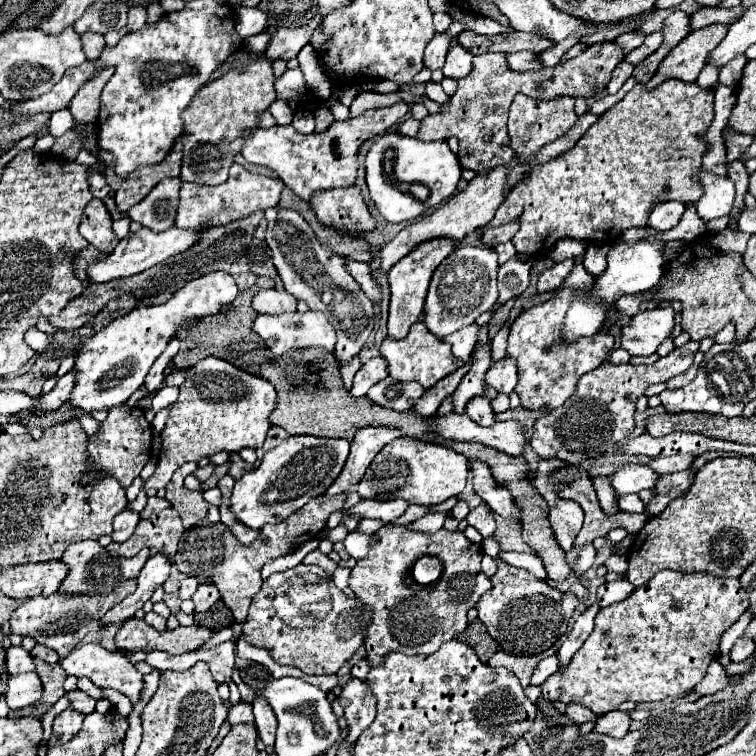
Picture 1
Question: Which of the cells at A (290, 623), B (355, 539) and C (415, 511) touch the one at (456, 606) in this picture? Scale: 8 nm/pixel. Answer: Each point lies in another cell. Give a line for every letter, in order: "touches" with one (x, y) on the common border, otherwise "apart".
A: touches (372, 613)
B: touches (369, 549)
C: touches (400, 525)

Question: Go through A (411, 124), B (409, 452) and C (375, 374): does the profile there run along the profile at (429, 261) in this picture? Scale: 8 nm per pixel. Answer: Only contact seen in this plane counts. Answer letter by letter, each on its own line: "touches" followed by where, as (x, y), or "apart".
A: apart
B: apart
C: apart

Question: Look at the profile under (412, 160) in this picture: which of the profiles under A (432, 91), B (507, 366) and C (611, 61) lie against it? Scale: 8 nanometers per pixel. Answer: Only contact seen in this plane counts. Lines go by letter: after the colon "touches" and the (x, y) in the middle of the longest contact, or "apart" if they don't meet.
A: apart
B: apart
C: touches (431, 140)

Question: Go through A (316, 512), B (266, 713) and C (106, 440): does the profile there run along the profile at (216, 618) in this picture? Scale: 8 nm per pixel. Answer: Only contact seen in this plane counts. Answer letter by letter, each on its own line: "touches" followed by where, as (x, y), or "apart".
A: touches (230, 610)
B: apart
C: apart

